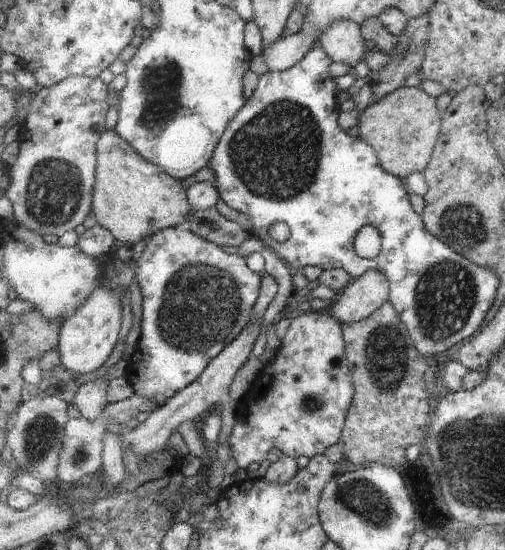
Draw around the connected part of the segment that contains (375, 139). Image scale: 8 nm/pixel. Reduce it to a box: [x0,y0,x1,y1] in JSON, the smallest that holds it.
[358,87,440,179]

